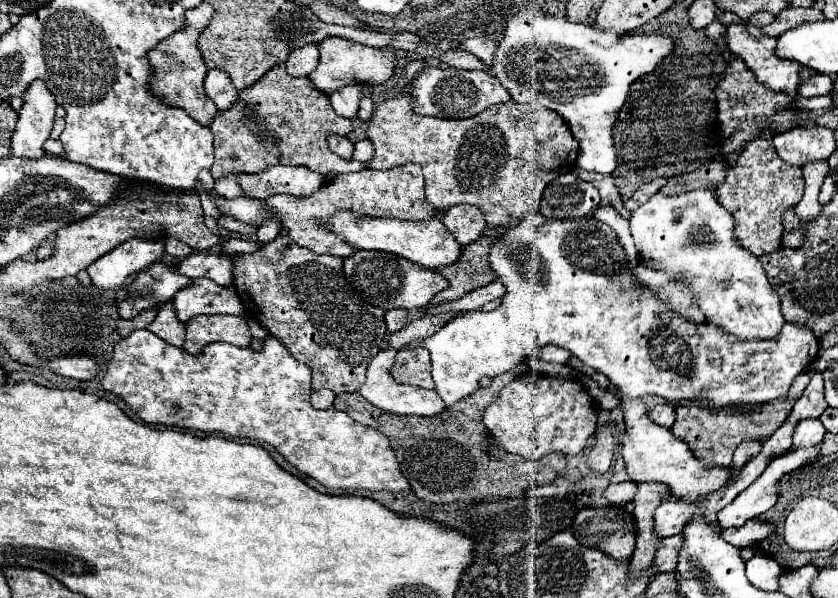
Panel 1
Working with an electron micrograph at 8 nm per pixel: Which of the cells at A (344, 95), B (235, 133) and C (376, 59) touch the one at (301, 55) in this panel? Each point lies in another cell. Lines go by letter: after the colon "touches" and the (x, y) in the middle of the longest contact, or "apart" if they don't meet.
A: apart
B: touches (292, 74)
C: touches (318, 61)

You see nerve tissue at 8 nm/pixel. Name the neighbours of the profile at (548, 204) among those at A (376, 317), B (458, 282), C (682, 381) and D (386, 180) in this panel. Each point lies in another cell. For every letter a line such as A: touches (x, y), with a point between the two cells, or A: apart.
A: apart
B: apart
C: touches (562, 218)
D: apart

